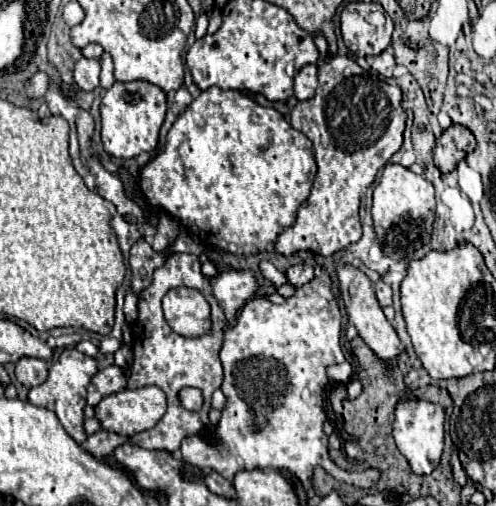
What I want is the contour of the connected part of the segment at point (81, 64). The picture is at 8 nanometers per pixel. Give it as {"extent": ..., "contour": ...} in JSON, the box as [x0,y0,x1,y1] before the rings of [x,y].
{"extent":[73,57,101,91],"contour":[[[81,57],[81,59],[75,63],[73,79],[75,79],[75,83],[79,85],[79,89],[83,89],[83,91],[93,91],[93,89],[99,85],[99,71],[101,71],[101,65],[99,65],[97,59]]]}

